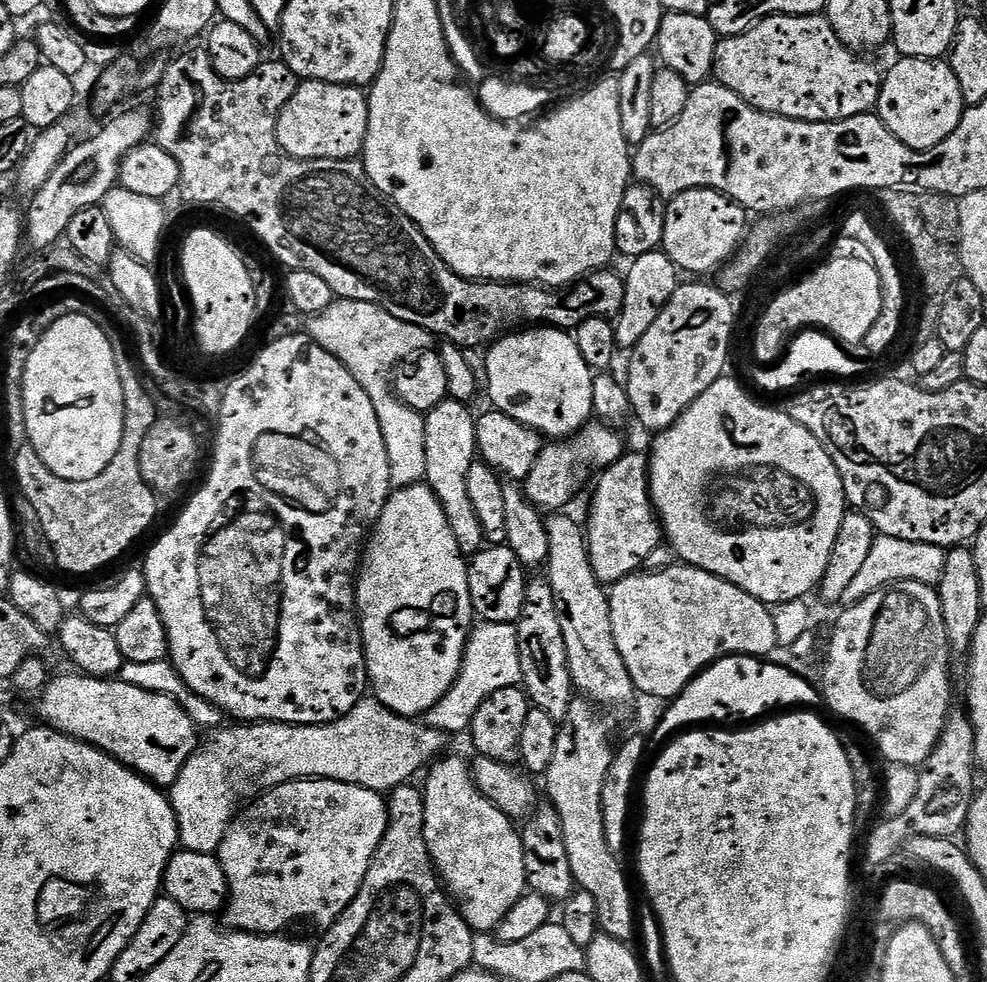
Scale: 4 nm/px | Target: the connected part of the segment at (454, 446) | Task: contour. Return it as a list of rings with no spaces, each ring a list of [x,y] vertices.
[[[451,398],[434,406],[424,416],[426,430],[426,483],[432,489],[446,518],[450,522],[450,530],[454,530],[454,538],[458,542],[461,553],[471,558],[485,547],[484,525],[476,516],[474,506],[468,493],[468,471],[477,459],[476,421],[469,405],[459,404]]]

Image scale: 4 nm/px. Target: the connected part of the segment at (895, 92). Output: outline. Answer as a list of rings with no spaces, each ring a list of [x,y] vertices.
[[[897,59],[897,64],[889,72],[883,73],[880,81],[880,97],[876,103],[875,111],[880,120],[906,146],[916,152],[929,152],[938,142],[950,138],[964,117],[966,105],[962,98],[962,90],[958,86],[958,78],[954,78],[954,70],[943,59],[939,60],[909,60]]]

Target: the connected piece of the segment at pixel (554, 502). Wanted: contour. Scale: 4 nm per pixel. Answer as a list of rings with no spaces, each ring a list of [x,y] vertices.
[[[589,422],[574,436],[557,439],[543,445],[534,462],[534,470],[522,481],[524,495],[537,509],[545,510],[552,514],[559,513],[576,496],[576,491],[588,480],[592,471],[608,468],[618,458],[623,456],[626,445],[620,441],[620,436],[615,427],[599,422]]]

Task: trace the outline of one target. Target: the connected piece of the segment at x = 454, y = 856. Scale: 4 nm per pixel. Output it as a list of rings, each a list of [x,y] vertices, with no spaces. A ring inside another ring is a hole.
[[[448,754],[443,758],[437,759],[435,763],[427,769],[428,781],[422,784],[424,794],[424,842],[428,847],[428,856],[432,860],[433,869],[441,885],[446,889],[447,895],[454,901],[460,917],[468,923],[473,933],[488,934],[500,925],[502,918],[506,918],[506,914],[510,914],[514,902],[518,902],[521,896],[525,895],[526,889],[528,888],[528,871],[526,870],[526,862],[524,861],[524,847],[520,842],[520,832],[518,828],[512,825],[515,823],[513,823],[505,812],[495,808],[494,805],[476,789],[476,784],[472,781],[469,761],[467,759],[464,761],[460,756],[450,755],[451,754]]]

